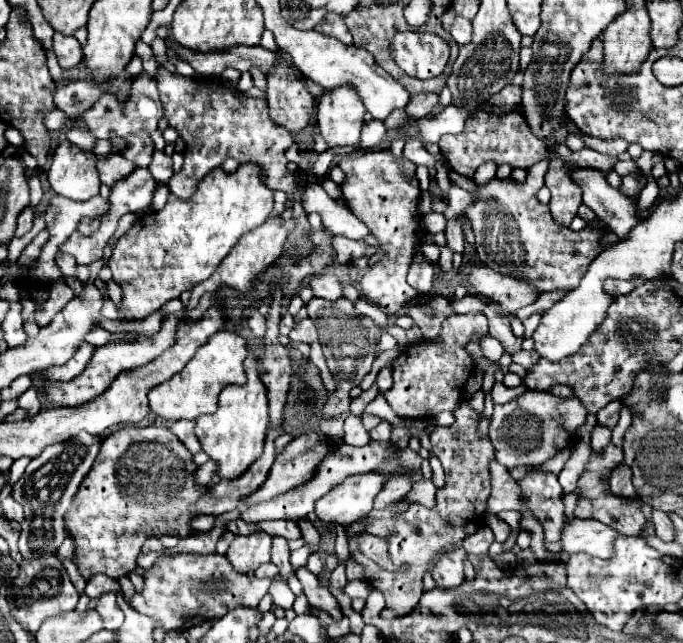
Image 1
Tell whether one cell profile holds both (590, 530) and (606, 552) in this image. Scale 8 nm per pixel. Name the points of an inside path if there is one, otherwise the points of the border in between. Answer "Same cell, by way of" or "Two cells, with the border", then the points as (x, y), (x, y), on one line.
Same cell, by way of (597, 541)

